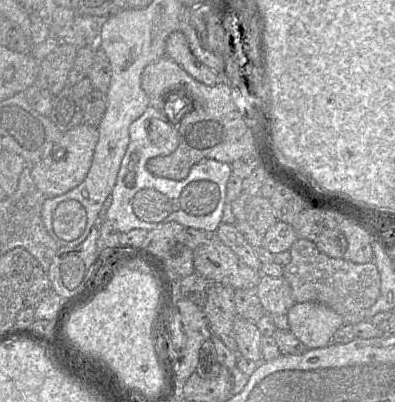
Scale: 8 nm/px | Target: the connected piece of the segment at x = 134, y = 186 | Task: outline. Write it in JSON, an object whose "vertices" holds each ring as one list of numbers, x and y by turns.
{"vertices":[[150,105,139,118,131,123,129,138,129,145,111,193,112,204,106,213,106,221,110,222,120,233,127,233,134,229,151,231,171,221,178,222,186,228,216,232,222,223,224,205,226,204,226,186,232,174,231,164,215,159,201,160,193,165,188,176,180,181,154,176,147,168,148,161,157,156,169,155,176,150,178,125,171,123,166,113,162,113]]}

